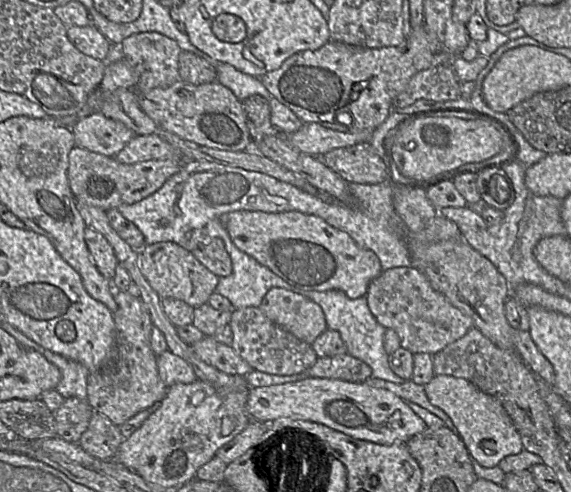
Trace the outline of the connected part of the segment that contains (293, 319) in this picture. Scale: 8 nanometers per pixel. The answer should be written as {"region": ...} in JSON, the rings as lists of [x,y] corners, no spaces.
{"region":[[[282,288],[270,289],[259,308],[274,324],[308,344],[327,330],[324,312],[318,304]]]}

